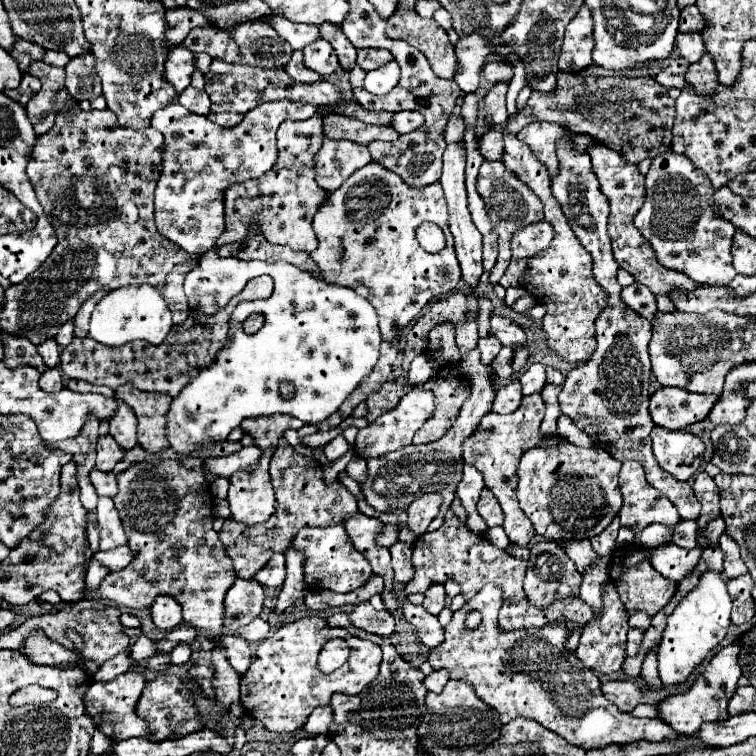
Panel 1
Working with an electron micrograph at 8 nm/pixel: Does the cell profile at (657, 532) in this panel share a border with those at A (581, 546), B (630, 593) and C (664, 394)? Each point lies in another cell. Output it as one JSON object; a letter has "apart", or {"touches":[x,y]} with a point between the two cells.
{"A":"apart","B":{"touches":[642,544]},"C":"apart"}

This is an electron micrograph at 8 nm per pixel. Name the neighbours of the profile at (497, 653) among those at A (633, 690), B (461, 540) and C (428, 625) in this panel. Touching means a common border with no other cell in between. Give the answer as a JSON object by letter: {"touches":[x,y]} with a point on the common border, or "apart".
{"A":{"touches":[611,701]},"B":{"touches":[502,605]},"C":{"touches":[443,640]}}

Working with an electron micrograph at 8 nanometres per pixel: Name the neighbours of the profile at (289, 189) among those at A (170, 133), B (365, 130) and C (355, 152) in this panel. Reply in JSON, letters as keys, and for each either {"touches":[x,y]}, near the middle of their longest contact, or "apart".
{"A":{"touches":[260,175]},"B":{"touches":[323,127]},"C":{"touches":[314,170]}}

